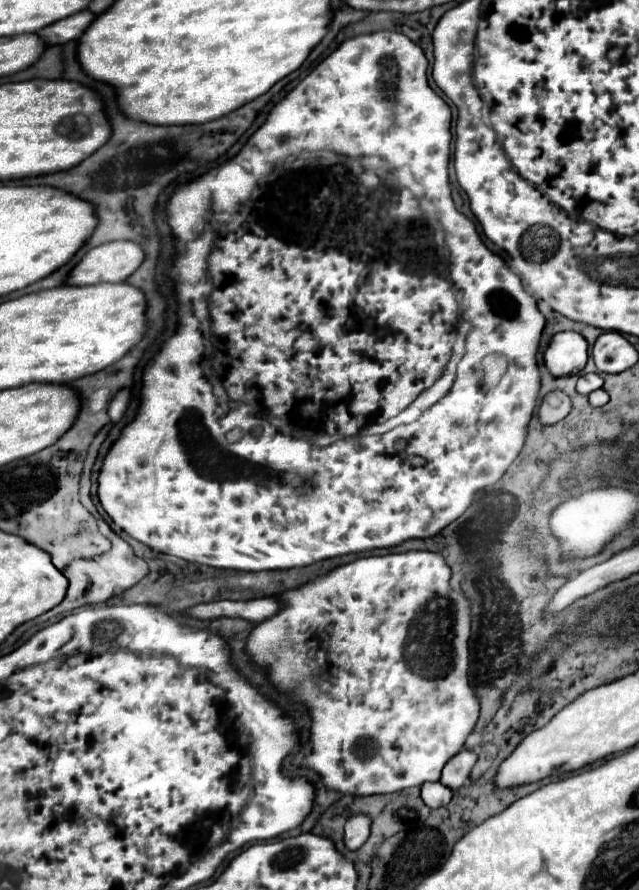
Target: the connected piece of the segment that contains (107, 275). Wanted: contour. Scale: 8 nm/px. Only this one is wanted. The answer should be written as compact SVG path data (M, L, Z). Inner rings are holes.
M113 241L89 249L71 269L65 285L121 283L143 263L143 249L133 241Z

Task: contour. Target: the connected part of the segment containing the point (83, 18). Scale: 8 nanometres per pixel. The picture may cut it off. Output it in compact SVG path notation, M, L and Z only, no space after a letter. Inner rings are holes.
M81 11L81 13L75 13L73 17L65 17L65 21L55 21L53 25L47 25L45 29L37 31L37 35L49 47L63 45L67 41L79 39L93 19L95 15L91 11Z

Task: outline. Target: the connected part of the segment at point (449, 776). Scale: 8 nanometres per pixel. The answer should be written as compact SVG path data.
M461 749L457 755L453 755L447 761L447 765L441 773L441 783L447 785L449 789L461 787L463 781L469 779L469 773L475 763L477 763L477 753L469 751L469 749Z

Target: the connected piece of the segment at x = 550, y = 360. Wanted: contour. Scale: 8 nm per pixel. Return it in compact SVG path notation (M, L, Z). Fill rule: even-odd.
M575 331L557 333L547 351L545 363L555 377L569 377L579 373L587 363L587 341Z

